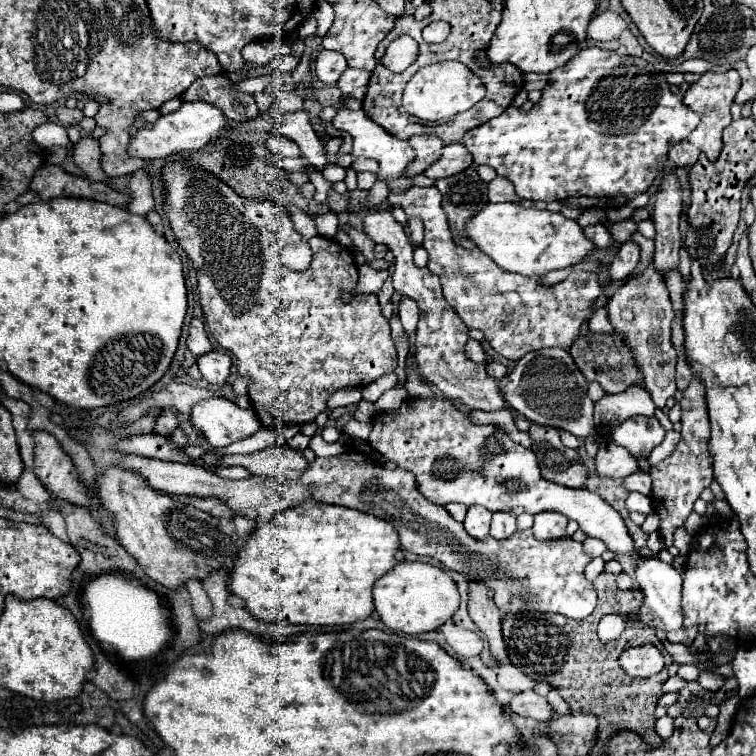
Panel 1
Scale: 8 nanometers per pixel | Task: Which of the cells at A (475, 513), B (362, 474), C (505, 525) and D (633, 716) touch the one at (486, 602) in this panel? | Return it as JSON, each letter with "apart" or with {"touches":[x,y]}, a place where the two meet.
{"A":"apart","B":{"touches":[492,594]},"C":"apart","D":{"touches":[504,640]}}

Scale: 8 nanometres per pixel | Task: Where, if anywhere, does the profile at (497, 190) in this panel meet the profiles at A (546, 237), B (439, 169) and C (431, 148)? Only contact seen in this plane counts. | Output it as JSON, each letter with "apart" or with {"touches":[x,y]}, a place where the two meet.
{"A":{"touches":[504,201]},"B":"apart","C":"apart"}

